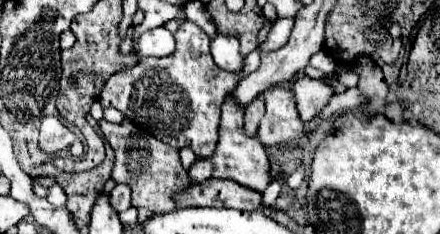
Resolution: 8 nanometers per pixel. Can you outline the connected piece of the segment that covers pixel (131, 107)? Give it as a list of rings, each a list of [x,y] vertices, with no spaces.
[[[185,21],[175,33],[175,51],[167,57],[143,57],[129,71],[113,73],[99,97],[103,109],[115,107],[127,119],[139,123],[143,131],[151,131],[163,143],[183,149],[189,147],[201,159],[215,151],[221,103],[243,79],[243,75],[259,67],[259,53],[251,51],[245,61],[245,69],[239,75],[231,75],[215,67],[209,53],[209,37],[191,21]]]

